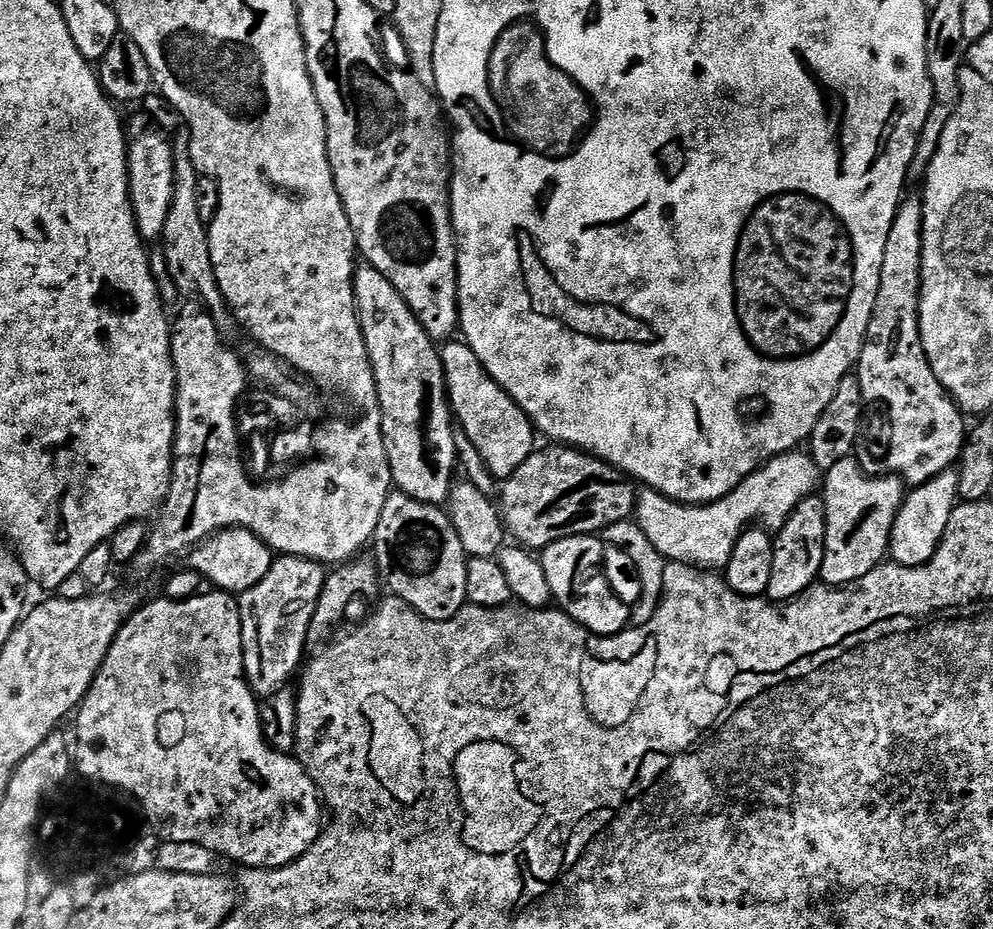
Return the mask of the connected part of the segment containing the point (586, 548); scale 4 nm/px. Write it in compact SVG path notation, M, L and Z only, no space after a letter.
M599 535L571 536L543 548L538 559L549 582L551 599L560 611L592 635L612 637L629 627L632 608L608 585L603 572L604 552L606 545Z

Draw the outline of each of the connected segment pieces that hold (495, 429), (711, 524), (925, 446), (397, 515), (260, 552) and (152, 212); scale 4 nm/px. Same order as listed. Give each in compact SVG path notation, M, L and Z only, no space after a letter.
M456 338L445 343L440 348L440 361L444 367L448 402L459 427L466 430L470 442L474 442L478 454L482 454L482 462L486 462L493 476L507 478L514 474L514 470L530 458L538 444L538 433L532 426L531 418L516 405L510 394L506 394L506 390L502 390L502 386L494 382L482 362L478 362L478 354L474 354L463 339Z
M807 451L783 452L760 465L732 493L713 504L680 504L653 488L641 487L636 494L634 519L665 561L693 564L705 570L723 570L728 567L730 554L745 528L759 522L765 529L778 530L786 518L790 518L798 502L817 491L821 480L821 469Z
M905 195L890 226L890 238L886 238L878 298L858 361L865 405L854 453L866 470L920 468L921 481L953 467L962 444L952 436L960 438L966 432L965 413L938 382L920 337L923 233L923 195Z
M404 492L389 493L372 539L383 583L393 595L431 621L448 621L467 605L466 556L458 532L437 505L418 502Z
M224 528L215 536L209 536L191 549L186 559L188 559L186 560L187 567L195 570L207 583L209 580L212 583L209 585L213 589L243 594L246 590L258 586L262 578L266 578L266 574L272 569L274 553L266 546L266 542L262 542L262 538L258 538L250 530Z
M159 130L144 132L137 140L128 145L128 197L132 199L132 209L141 238L146 242L159 241L164 235L167 215L174 198L174 182L176 181L176 150L171 140Z

